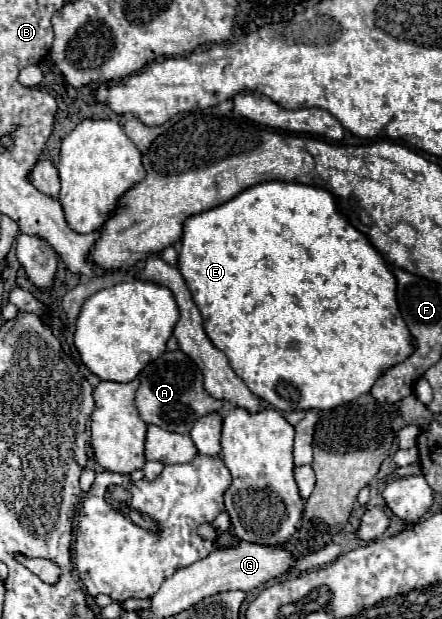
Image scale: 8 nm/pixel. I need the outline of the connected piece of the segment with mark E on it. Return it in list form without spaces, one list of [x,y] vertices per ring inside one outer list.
[[[267,181],[255,187],[245,189],[229,203],[219,205],[215,209],[203,211],[185,219],[183,223],[183,237],[181,237],[181,251],[179,251],[179,271],[193,295],[195,305],[203,317],[203,329],[211,343],[221,349],[233,371],[245,381],[251,391],[267,401],[277,411],[307,411],[307,409],[335,409],[345,405],[363,393],[369,393],[375,379],[381,375],[383,369],[407,359],[413,351],[411,335],[397,311],[397,297],[395,297],[395,279],[389,271],[385,259],[377,253],[377,249],[361,235],[355,227],[345,223],[345,217],[337,211],[333,203],[333,195],[321,187],[301,185],[301,183],[287,183],[287,181]]]

